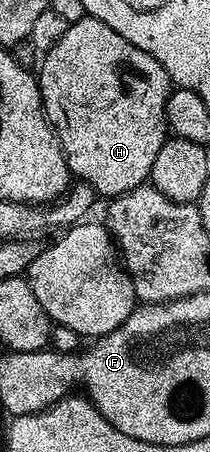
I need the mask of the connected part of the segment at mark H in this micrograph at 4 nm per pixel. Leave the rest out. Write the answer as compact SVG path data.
M84 16L64 31L50 46L39 71L45 116L61 143L70 173L80 183L91 185L98 197L122 196L148 181L155 157L165 145L165 103L171 91L169 75L151 54L139 50L139 46L131 46L123 34L115 34L107 22L99 22L93 16Z

